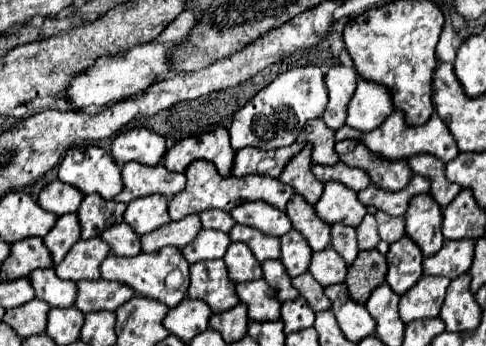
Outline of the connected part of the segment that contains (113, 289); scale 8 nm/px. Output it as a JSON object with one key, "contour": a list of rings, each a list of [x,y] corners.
{"contour":[[[81,280],[77,284],[79,294],[75,306],[87,314],[95,310],[117,310],[121,304],[131,300],[135,292],[121,282],[109,282],[109,280]]]}

